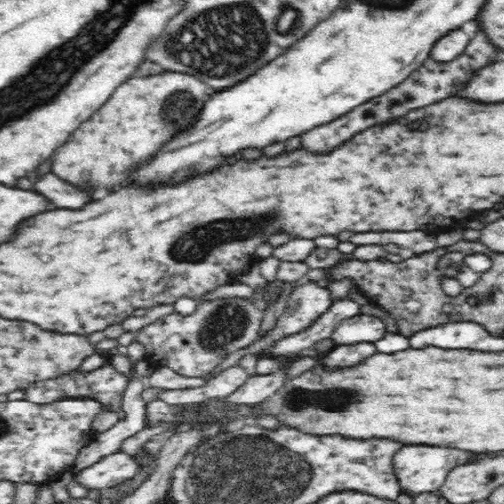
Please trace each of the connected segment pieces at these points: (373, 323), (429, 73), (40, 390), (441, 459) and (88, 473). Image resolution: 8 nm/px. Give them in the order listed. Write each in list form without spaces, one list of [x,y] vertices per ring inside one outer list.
[[[362,314],[343,321],[332,332],[330,338],[336,345],[358,344],[358,342],[376,342],[384,338],[386,334],[386,322],[376,316],[364,316]]]
[[[474,34],[474,38],[470,40],[466,52],[462,56],[458,56],[458,60],[448,62],[436,62],[436,60],[426,60],[422,64],[422,68],[414,70],[402,84],[398,84],[396,88],[388,90],[382,96],[372,98],[370,102],[354,108],[352,112],[340,116],[334,122],[322,124],[310,132],[306,132],[306,138],[302,138],[304,146],[310,146],[310,150],[332,150],[334,146],[342,144],[346,138],[352,138],[354,134],[378,124],[378,122],[386,122],[390,118],[398,118],[406,112],[410,112],[412,108],[424,108],[430,106],[434,102],[440,102],[444,98],[450,98],[450,90],[454,90],[454,86],[458,86],[458,82],[462,82],[462,78],[466,78],[466,74],[470,74],[470,70],[474,70],[474,66],[484,66],[486,62],[494,60],[496,50],[490,50],[490,46],[486,46],[486,38],[478,38],[478,34]]]
[[[104,364],[92,372],[70,372],[58,378],[44,380],[42,382],[34,382],[32,386],[28,386],[24,393],[26,393],[26,400],[34,404],[52,404],[52,402],[60,402],[60,400],[70,400],[70,398],[89,398],[99,402],[103,408],[110,410],[110,412],[120,412],[122,410],[122,396],[128,388],[132,380],[132,374],[126,376],[116,371],[111,364]]]
[[[406,446],[402,454],[398,454],[398,466],[396,475],[400,479],[401,492],[406,492],[410,496],[438,490],[456,466],[466,466],[472,464],[474,460],[486,458],[490,454],[474,454],[468,450],[458,450],[458,448],[446,448],[446,446]]]
[[[118,450],[108,456],[103,456],[100,462],[92,464],[90,468],[74,474],[73,480],[90,490],[101,490],[118,486],[125,480],[134,478],[138,472],[140,472],[138,458]]]

